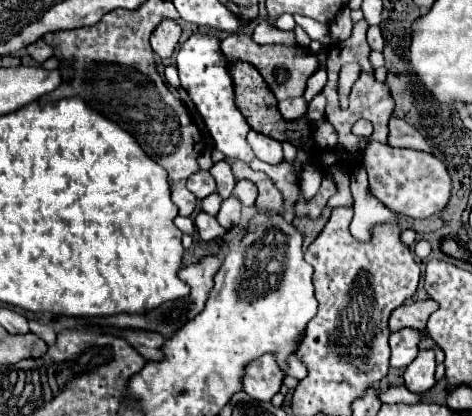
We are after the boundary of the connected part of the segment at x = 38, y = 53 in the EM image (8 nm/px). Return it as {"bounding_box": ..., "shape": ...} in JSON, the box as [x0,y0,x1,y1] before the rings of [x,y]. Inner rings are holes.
{"bounding_box":[27,39,53,63],"shape":[[[39,39],[39,41],[35,41],[33,45],[27,47],[27,53],[29,53],[37,63],[43,63],[45,59],[49,59],[49,57],[53,55],[53,49],[47,47],[47,45],[43,43],[43,39]]]}

